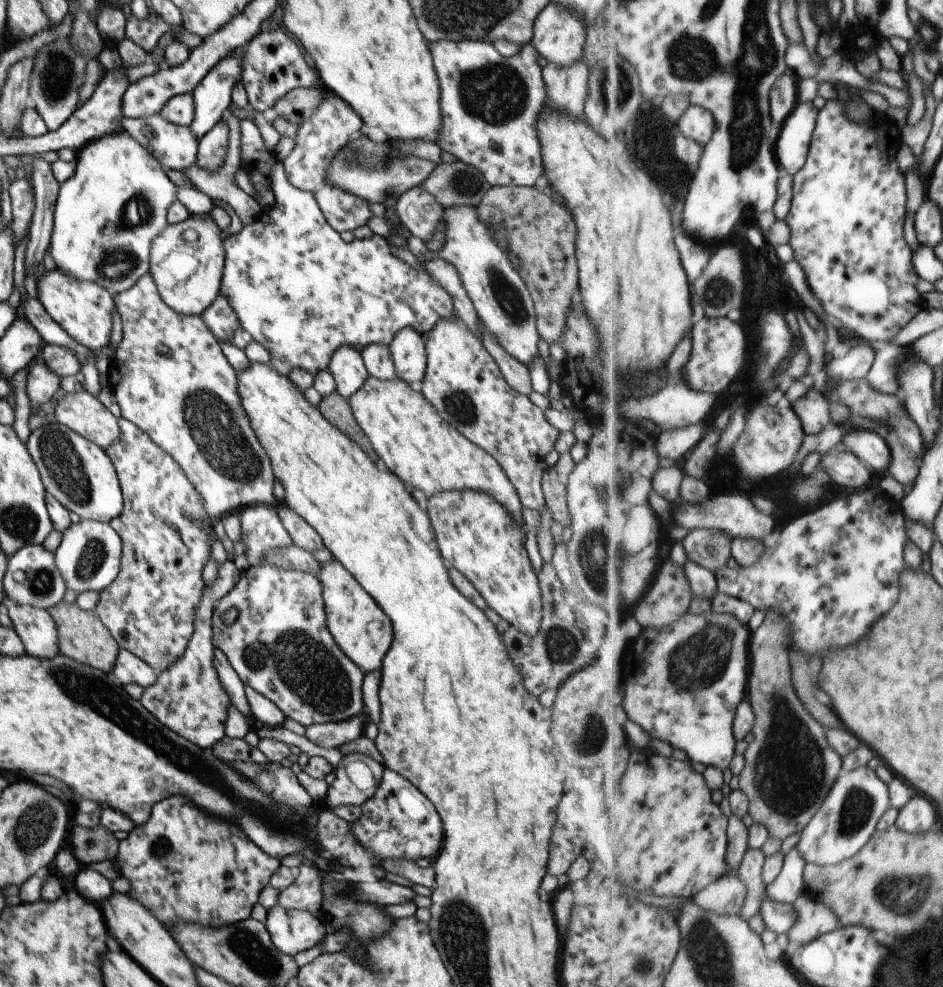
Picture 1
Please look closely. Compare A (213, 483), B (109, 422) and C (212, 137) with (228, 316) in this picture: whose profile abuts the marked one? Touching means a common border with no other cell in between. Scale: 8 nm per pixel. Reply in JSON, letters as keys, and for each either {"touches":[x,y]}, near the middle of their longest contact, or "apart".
{"A":{"touches":[208,328]},"B":"apart","C":"apart"}

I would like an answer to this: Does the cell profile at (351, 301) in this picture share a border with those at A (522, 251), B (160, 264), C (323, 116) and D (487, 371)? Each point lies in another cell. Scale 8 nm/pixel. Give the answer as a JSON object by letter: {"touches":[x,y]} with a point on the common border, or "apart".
{"A":"apart","B":{"touches":[223,264]},"C":{"touches":[293,185]},"D":{"touches":[441,320]}}

